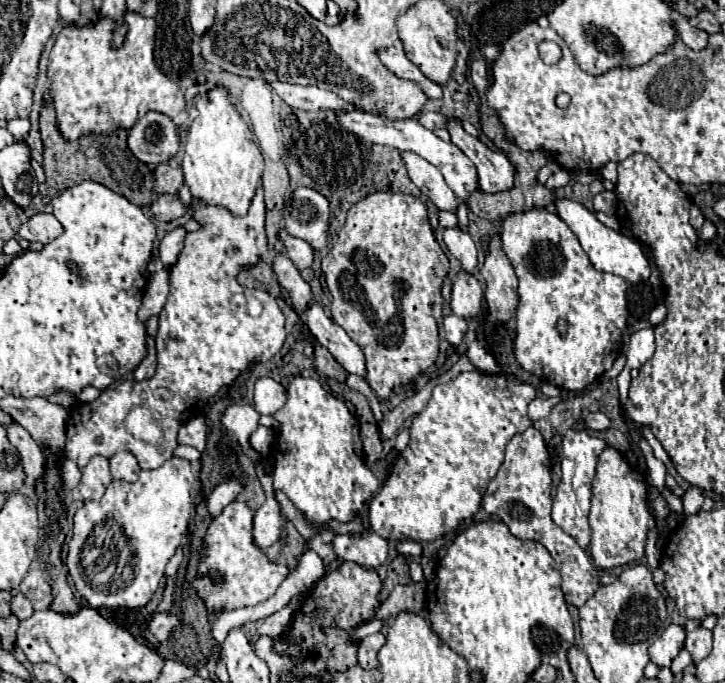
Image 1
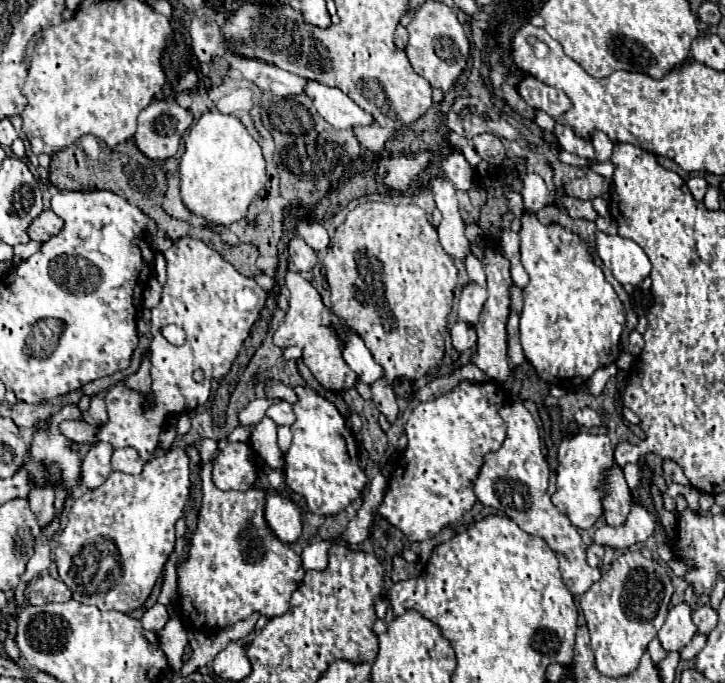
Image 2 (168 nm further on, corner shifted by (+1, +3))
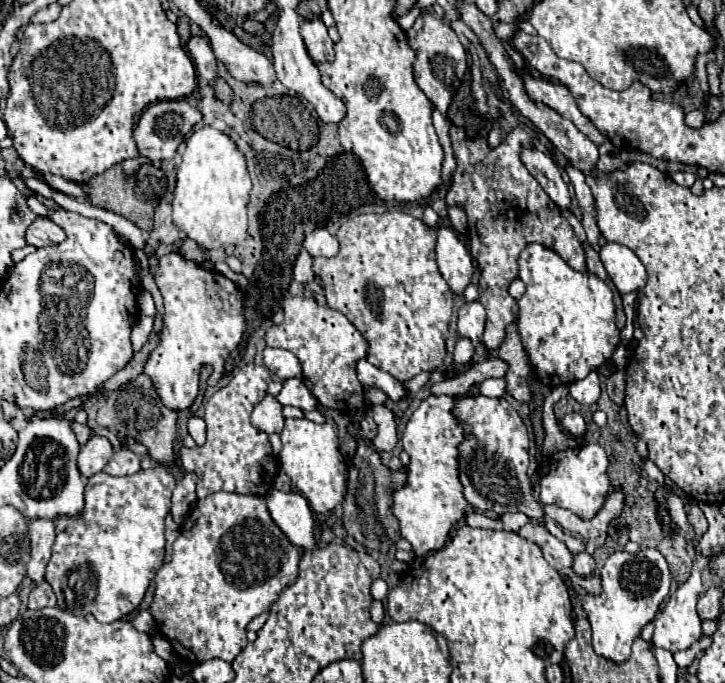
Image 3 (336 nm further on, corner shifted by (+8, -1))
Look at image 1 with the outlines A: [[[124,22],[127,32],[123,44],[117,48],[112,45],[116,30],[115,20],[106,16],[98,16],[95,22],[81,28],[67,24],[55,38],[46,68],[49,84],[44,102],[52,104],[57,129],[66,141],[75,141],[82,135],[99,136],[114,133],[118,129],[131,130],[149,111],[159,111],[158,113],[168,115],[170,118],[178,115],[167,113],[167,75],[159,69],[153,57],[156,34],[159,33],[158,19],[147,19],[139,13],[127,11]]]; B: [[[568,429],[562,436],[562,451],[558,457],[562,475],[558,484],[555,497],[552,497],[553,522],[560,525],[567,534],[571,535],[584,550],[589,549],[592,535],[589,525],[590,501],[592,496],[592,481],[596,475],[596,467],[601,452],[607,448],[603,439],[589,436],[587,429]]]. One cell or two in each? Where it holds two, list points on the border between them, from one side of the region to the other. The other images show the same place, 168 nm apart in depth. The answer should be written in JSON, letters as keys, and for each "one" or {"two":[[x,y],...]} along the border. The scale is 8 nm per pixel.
{"A":"one","B":"one"}

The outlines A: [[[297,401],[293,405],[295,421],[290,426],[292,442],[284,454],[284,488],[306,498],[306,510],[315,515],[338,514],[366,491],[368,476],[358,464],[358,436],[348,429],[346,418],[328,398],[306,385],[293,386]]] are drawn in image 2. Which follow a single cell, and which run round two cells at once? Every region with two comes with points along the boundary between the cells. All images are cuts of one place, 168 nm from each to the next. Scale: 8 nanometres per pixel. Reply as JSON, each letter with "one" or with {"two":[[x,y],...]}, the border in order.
{"A":"one"}

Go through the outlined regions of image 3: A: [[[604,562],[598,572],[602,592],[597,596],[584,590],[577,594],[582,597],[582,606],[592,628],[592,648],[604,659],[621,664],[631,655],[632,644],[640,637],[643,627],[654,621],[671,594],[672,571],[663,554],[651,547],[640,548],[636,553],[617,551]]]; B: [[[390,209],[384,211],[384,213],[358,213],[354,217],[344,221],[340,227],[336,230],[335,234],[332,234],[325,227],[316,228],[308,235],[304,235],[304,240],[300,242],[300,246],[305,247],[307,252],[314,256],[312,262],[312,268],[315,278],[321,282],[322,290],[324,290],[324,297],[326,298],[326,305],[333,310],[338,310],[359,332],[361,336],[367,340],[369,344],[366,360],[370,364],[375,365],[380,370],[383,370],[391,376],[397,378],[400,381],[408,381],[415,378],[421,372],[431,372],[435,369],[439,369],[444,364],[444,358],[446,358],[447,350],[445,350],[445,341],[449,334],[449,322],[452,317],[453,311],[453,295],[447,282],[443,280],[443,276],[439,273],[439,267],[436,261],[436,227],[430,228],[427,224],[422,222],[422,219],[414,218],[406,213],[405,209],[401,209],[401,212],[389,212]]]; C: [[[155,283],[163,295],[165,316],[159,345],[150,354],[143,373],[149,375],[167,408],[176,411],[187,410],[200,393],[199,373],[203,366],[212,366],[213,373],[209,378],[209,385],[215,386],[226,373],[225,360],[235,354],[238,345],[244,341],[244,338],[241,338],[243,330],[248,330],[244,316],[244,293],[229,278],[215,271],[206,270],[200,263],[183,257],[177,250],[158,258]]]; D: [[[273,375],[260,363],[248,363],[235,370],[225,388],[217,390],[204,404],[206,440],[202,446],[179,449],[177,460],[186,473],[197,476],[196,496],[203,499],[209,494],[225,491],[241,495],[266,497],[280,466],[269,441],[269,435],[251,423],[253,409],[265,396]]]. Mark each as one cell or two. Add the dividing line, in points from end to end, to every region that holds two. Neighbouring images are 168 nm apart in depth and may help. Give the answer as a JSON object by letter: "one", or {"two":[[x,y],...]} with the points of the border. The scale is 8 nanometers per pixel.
{"A":"one","B":{"two":[[334,234],[339,244],[337,253],[332,256],[314,257]]},"C":"one","D":"one"}

